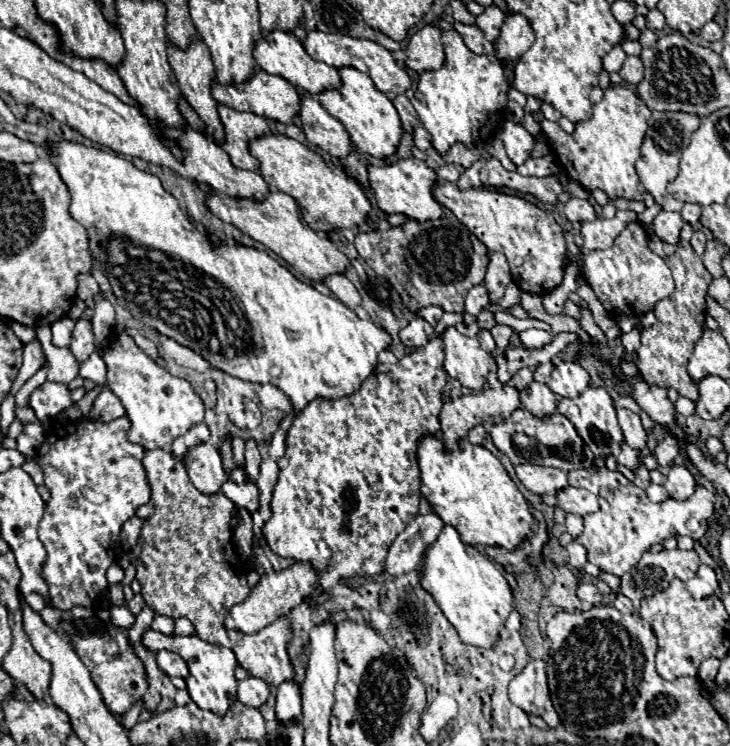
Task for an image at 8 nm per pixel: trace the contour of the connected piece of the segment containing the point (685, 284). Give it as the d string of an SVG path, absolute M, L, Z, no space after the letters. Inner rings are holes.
M678 243L676 253L666 259L676 289L670 297L656 303L656 325L646 327L642 331L642 345L638 349L638 369L644 381L662 385L662 387L674 387L682 397L688 397L692 401L698 401L698 387L690 379L686 371L688 357L694 349L694 343L704 333L704 317L706 317L706 289L712 283L712 275L704 269L702 257L698 257L692 249L692 245Z

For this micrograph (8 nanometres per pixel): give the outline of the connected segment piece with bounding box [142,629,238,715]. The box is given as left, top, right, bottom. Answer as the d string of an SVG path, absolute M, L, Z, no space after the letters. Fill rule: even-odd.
M144 631L142 635L142 643L146 649L158 653L162 649L166 651L174 651L178 653L188 669L190 669L190 677L186 679L186 685L188 685L188 693L192 697L192 701L200 707L200 709L208 709L216 715L224 715L230 705L236 701L236 689L238 689L238 681L234 677L234 671L238 667L238 661L234 657L234 653L222 645L212 645L212 643L206 643L202 641L200 637L196 635L190 635L190 637L180 637L180 635L162 635L158 631Z

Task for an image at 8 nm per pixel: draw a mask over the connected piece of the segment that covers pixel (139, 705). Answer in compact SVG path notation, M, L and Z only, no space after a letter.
M136 701L136 703L130 707L130 711L126 711L126 713L122 715L122 725L124 725L126 729L132 729L132 727L138 723L138 715L140 715L142 709L144 709L144 703L142 703L142 701Z

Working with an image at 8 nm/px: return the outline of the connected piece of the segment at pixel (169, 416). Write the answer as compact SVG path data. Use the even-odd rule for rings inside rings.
M118 331L102 359L108 365L106 385L122 401L132 427L128 441L142 445L144 449L168 449L172 441L184 435L190 427L204 419L204 403L196 389L180 377L174 377L166 367L154 363L126 331Z

